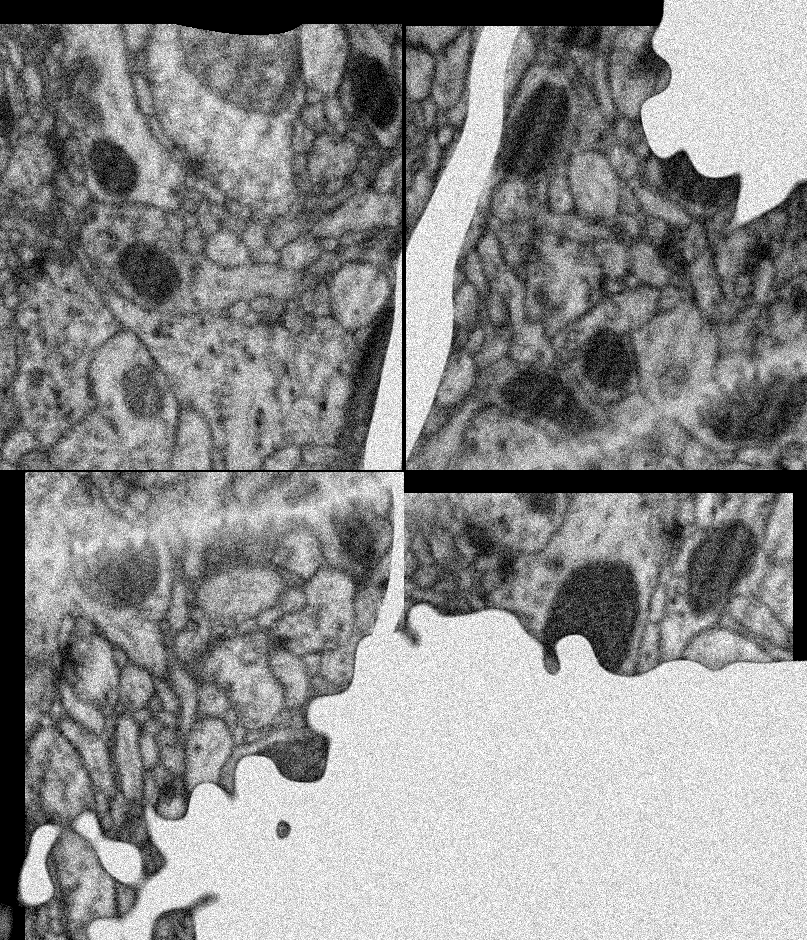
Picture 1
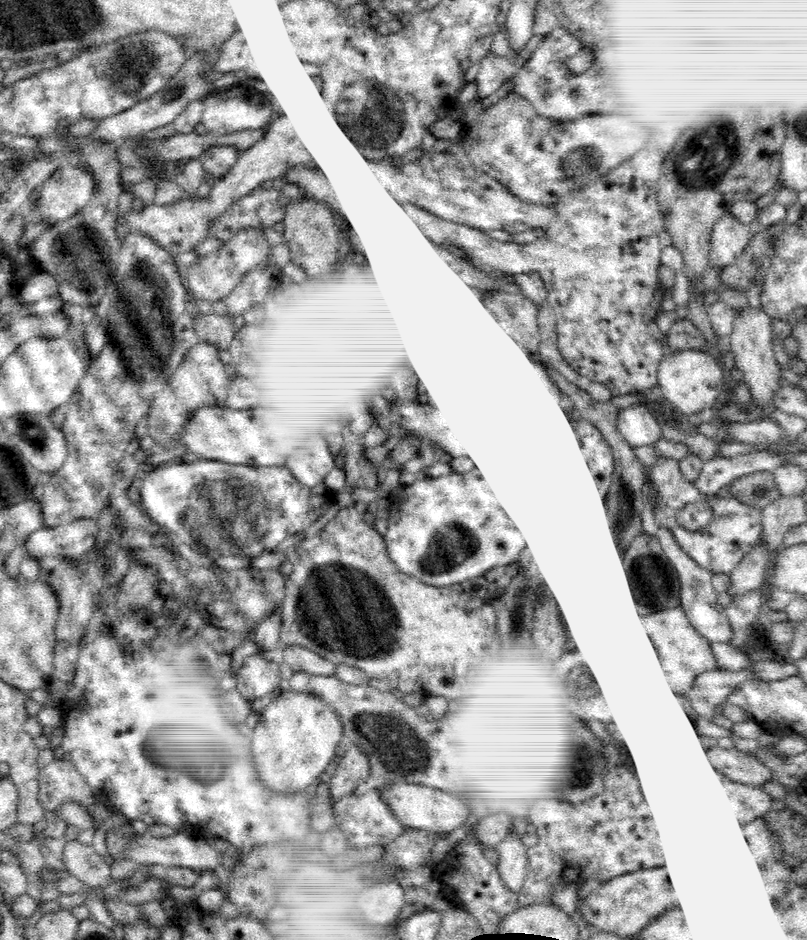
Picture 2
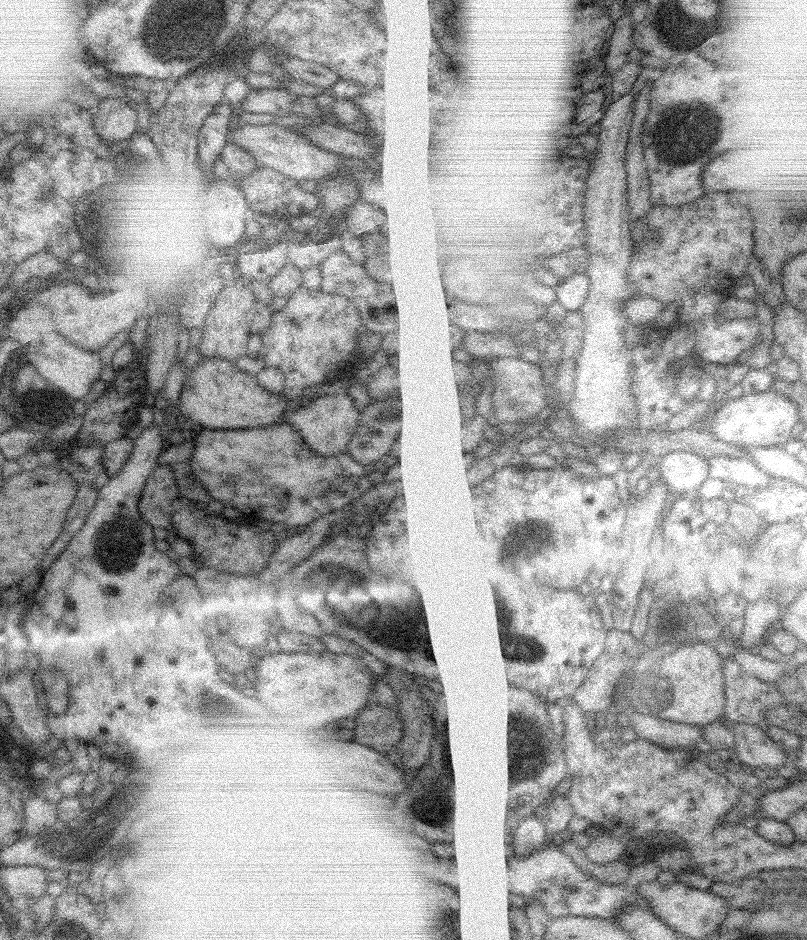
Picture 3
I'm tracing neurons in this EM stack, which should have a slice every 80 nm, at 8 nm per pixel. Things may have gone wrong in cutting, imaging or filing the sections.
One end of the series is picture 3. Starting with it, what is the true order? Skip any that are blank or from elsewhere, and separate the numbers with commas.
3, 2, 1

